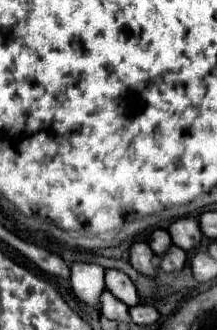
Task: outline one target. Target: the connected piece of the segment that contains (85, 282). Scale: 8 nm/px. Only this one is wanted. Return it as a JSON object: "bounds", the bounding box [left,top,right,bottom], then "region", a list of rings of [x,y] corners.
{"bounds":[72,263,106,307],"region":[[[72,263],[72,291],[80,301],[90,307],[98,307],[98,297],[106,289],[104,285],[104,267],[96,263]]]}

